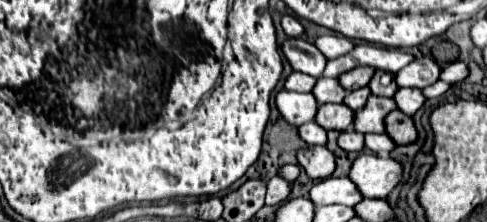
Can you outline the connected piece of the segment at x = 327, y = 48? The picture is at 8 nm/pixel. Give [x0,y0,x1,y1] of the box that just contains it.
[314,34,354,60]

